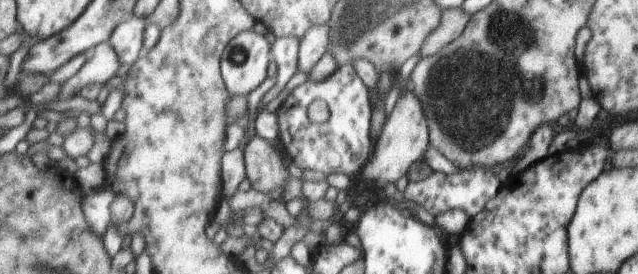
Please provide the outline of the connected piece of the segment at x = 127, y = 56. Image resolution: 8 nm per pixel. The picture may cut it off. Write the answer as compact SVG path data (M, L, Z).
M130 16L115 29L109 43L117 53L120 65L132 67L139 60L143 49L143 31L147 23L147 18Z

